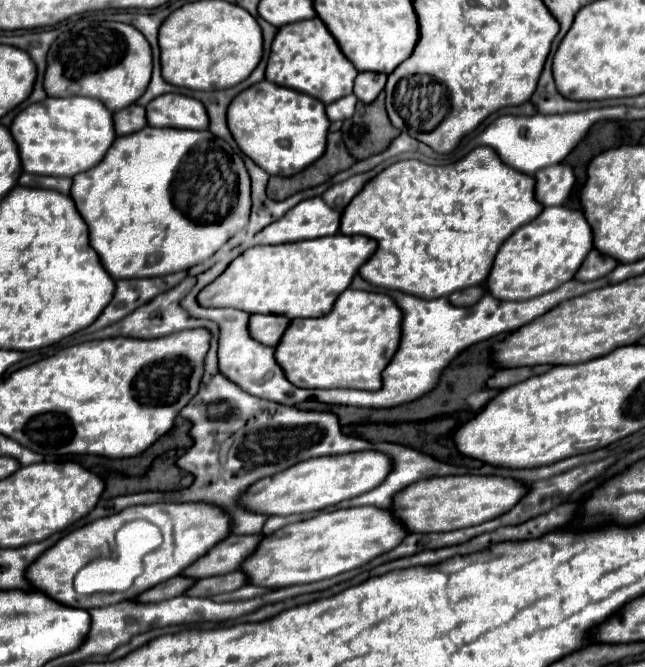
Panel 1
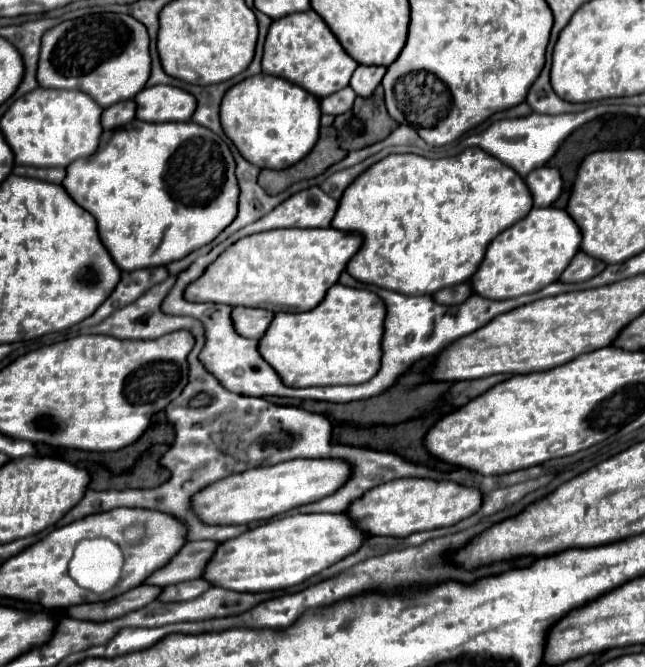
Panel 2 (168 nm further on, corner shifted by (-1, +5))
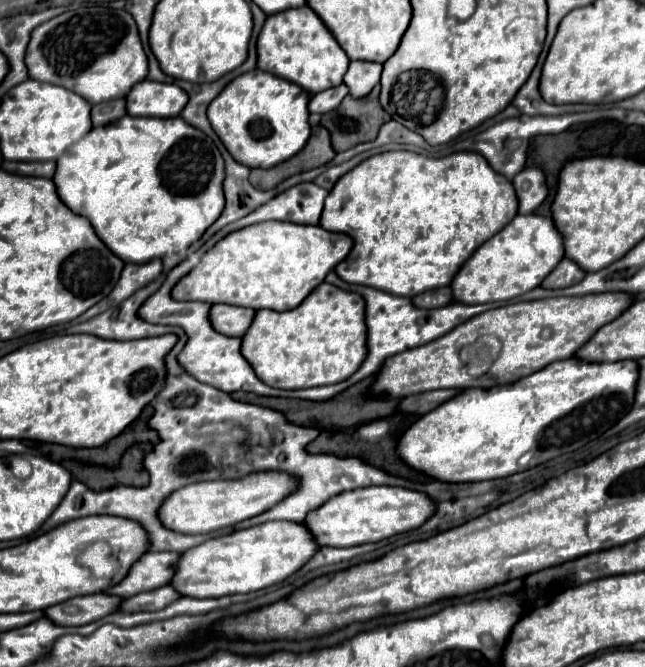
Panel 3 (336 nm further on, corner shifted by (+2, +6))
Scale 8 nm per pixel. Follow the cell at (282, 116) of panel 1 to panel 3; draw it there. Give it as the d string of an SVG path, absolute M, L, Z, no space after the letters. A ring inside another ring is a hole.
M252 70L234 78L210 102L208 118L226 150L238 162L248 168L274 168L298 154L308 142L308 102L310 94L300 86L264 70Z

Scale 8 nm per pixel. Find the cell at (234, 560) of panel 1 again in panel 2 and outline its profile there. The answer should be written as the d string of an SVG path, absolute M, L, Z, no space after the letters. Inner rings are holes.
M209 541L185 543L185 547L181 547L179 553L165 567L149 575L145 583L155 585L155 587L167 587L173 583L183 583L183 581L199 577L215 545L217 543L209 543Z

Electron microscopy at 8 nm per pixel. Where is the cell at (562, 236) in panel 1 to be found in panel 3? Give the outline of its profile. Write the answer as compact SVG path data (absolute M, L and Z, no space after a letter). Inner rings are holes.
M518 214L506 228L494 234L494 238L484 242L454 276L454 300L466 304L512 300L540 286L562 258L564 236L558 232L554 220L540 214Z

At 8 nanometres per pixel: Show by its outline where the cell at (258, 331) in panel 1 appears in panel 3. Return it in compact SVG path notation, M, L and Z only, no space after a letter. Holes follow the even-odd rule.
M214 304L210 310L210 322L214 330L222 332L224 336L238 336L238 338L246 334L254 316L256 316L256 310L246 310L242 306Z

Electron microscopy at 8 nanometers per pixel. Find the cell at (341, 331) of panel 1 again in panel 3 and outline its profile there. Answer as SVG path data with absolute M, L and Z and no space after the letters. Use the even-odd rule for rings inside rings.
M322 282L308 298L294 310L276 312L276 310L260 310L254 318L254 324L248 328L248 334L242 338L242 354L252 364L256 376L272 386L272 388L314 388L336 384L350 378L366 360L368 344L366 344L366 302L356 292L340 290L338 286Z

